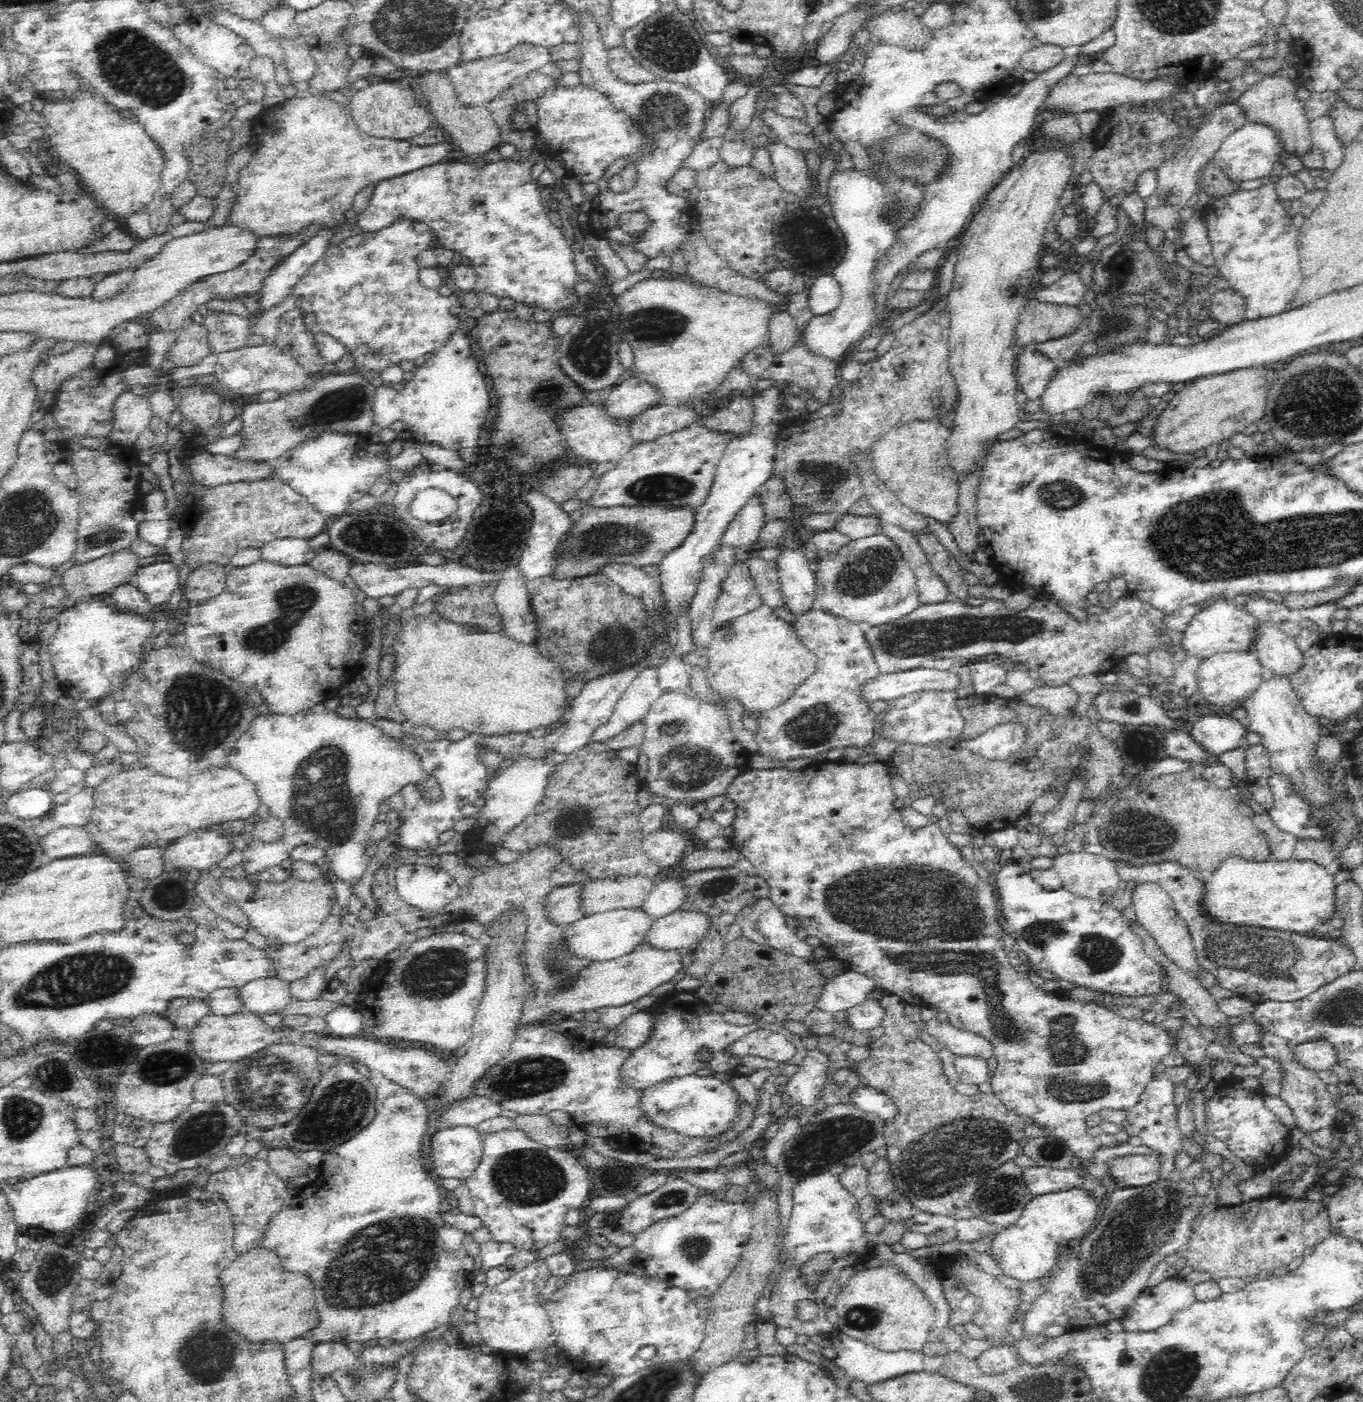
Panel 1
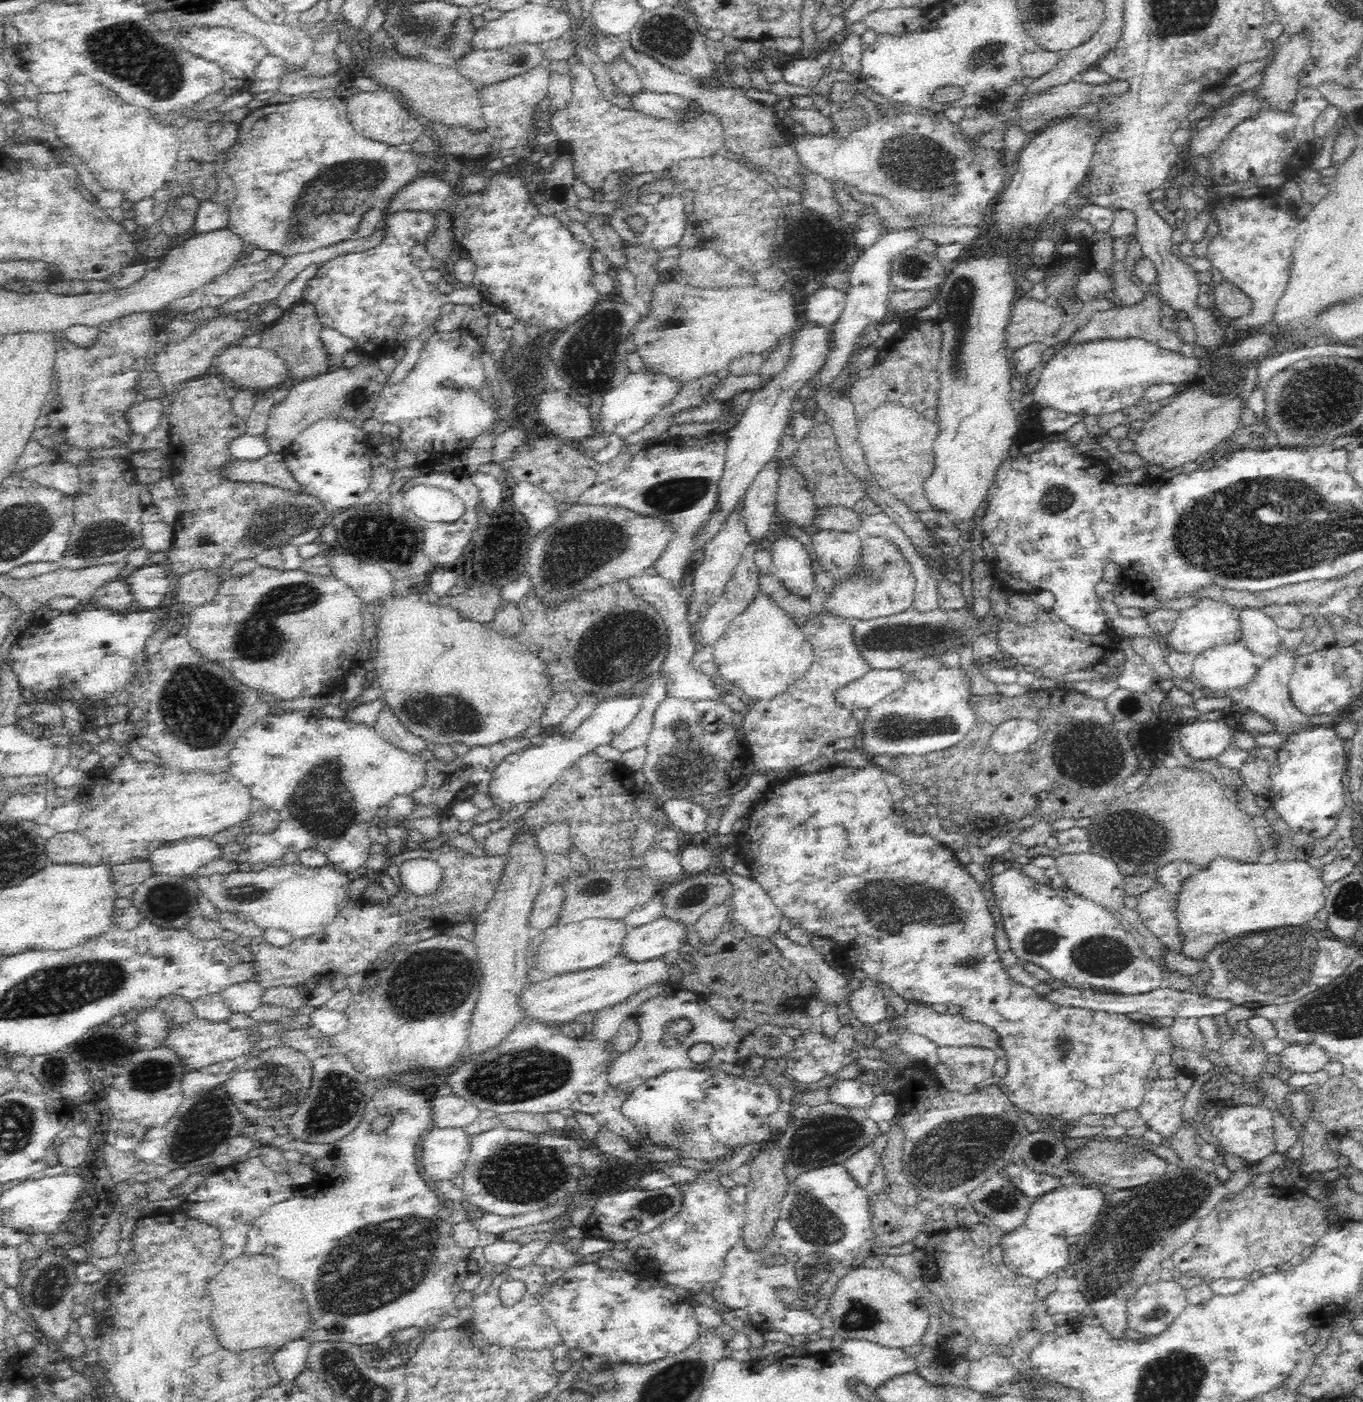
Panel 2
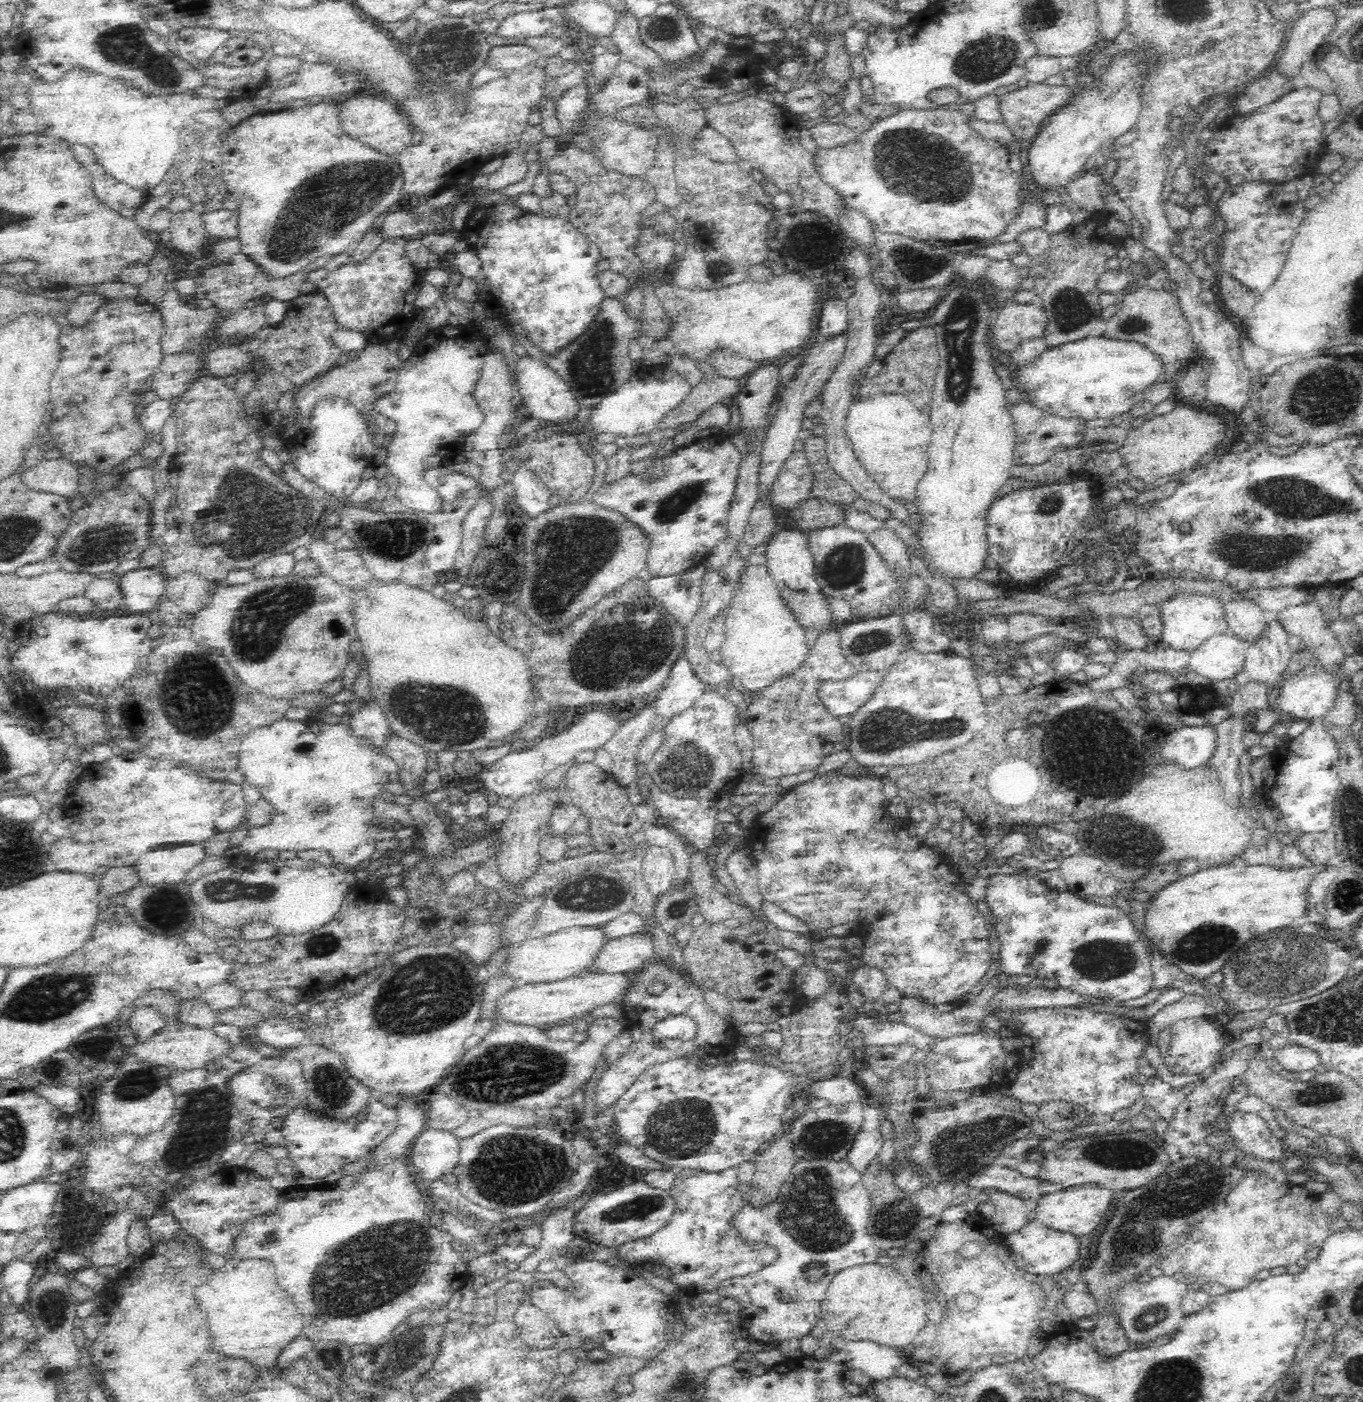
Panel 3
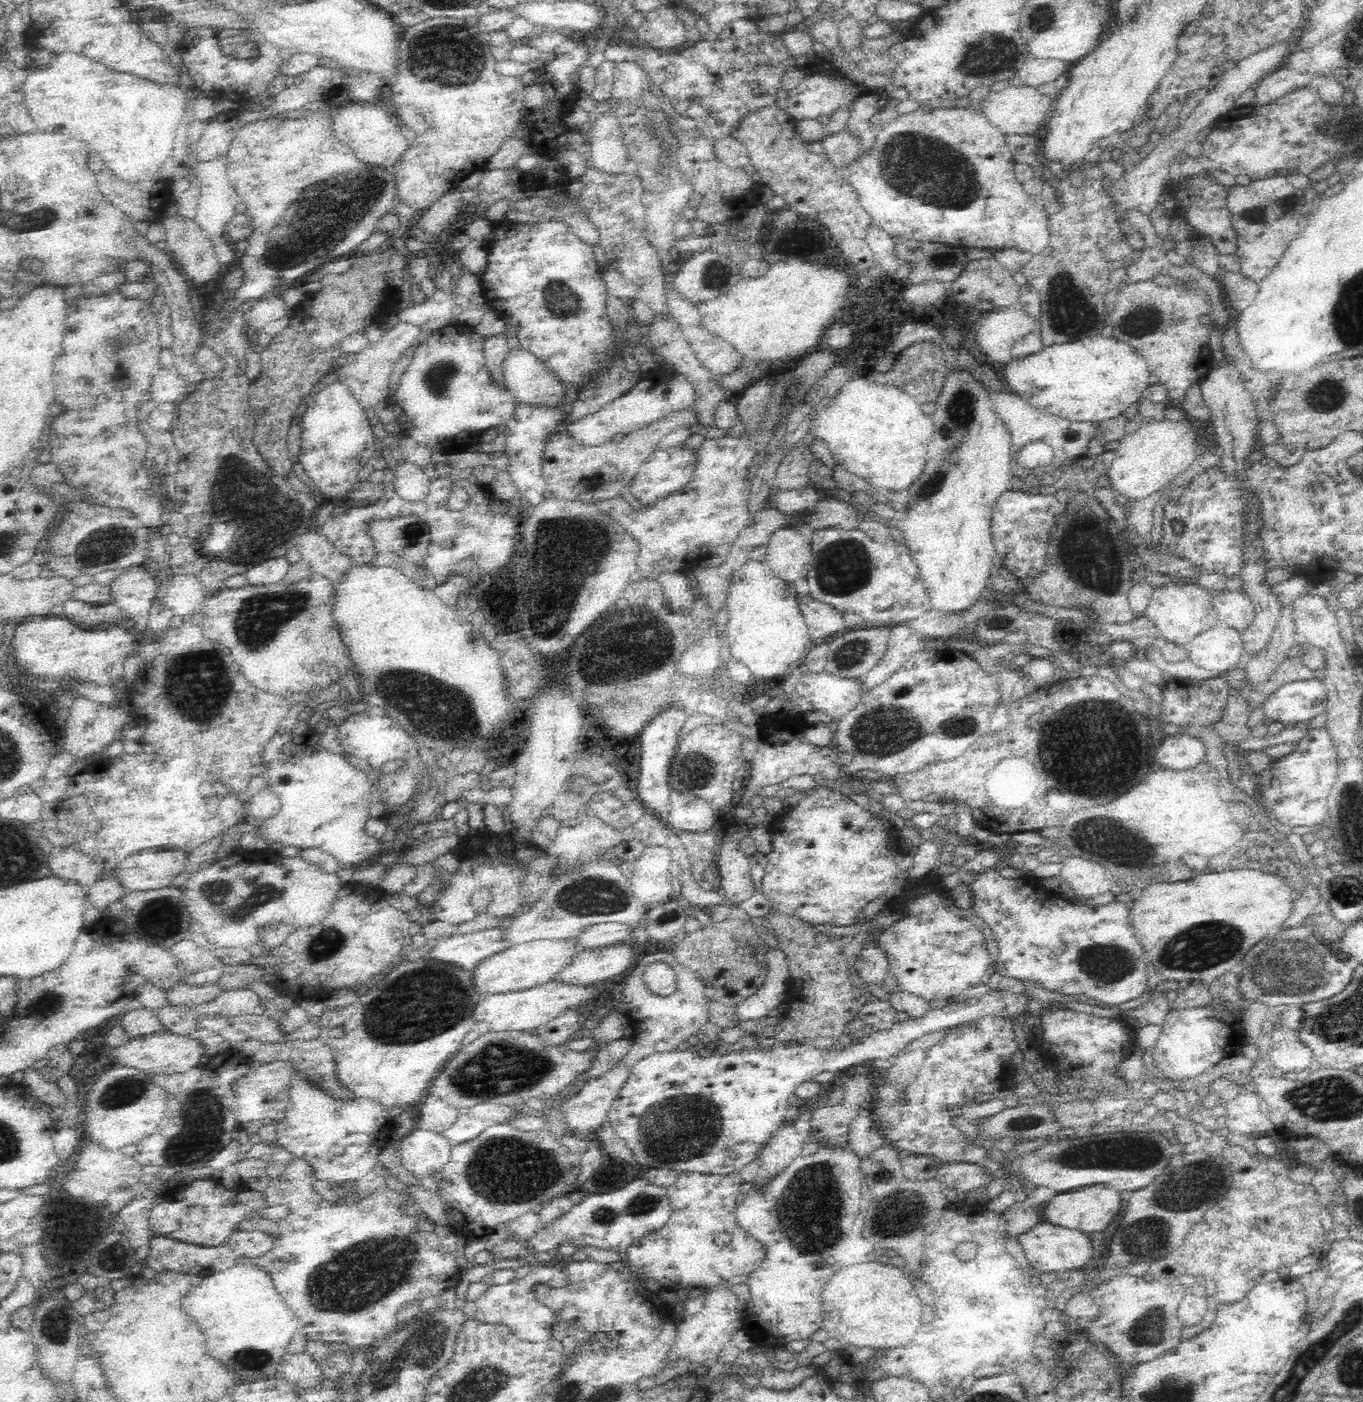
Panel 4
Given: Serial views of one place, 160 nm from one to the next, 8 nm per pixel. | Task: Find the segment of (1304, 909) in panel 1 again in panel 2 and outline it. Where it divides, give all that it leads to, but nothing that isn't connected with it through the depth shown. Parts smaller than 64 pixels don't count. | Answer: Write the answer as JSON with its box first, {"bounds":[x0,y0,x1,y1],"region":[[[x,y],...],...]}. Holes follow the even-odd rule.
{"bounds":[1175,858,1325,964],"region":[[[1218,858],[1198,876],[1186,877],[1175,895],[1175,919],[1178,934],[1182,936],[1180,953],[1198,963],[1206,964],[1207,957],[1226,942],[1258,933],[1287,926],[1298,926],[1315,918],[1323,908],[1325,890],[1325,870],[1312,868],[1302,860],[1292,862],[1275,861],[1272,864],[1244,864],[1230,858]]]}

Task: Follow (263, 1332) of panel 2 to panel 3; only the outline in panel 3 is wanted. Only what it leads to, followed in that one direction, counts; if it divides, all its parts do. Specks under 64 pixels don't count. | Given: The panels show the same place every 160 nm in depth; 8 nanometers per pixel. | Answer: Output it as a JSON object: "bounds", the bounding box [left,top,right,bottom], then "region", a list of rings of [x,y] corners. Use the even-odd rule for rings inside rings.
{"bounds":[196,1260,304,1372],"region":[[[228,1260],[206,1284],[196,1288],[196,1302],[206,1312],[212,1350],[246,1360],[259,1372],[278,1371],[280,1352],[302,1332],[304,1324],[290,1296],[276,1286],[274,1266],[266,1260]]]}

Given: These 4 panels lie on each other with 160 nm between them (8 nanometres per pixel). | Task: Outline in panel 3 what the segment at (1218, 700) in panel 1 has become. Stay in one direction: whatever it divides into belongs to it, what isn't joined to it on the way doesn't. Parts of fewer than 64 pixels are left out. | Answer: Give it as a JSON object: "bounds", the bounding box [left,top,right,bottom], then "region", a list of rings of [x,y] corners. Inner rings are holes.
{"bounds":[1188,632,1250,683],"region":[[[1229,632],[1209,636],[1191,650],[1188,673],[1207,683],[1230,678],[1242,668],[1250,643]]]}

